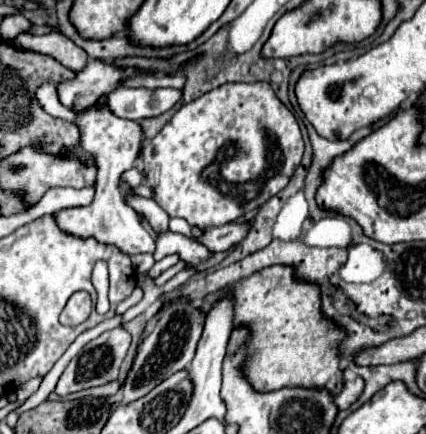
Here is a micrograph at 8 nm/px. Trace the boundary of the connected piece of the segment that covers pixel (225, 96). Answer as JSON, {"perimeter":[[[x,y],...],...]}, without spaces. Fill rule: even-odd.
{"perimeter":[[[268,82],[224,84],[182,106],[168,120],[168,124],[144,144],[142,166],[146,184],[154,190],[154,200],[168,212],[168,216],[184,218],[188,224],[204,230],[210,226],[234,222],[244,214],[260,208],[288,184],[292,172],[300,164],[302,152],[304,142],[298,122],[278,100]]]}

